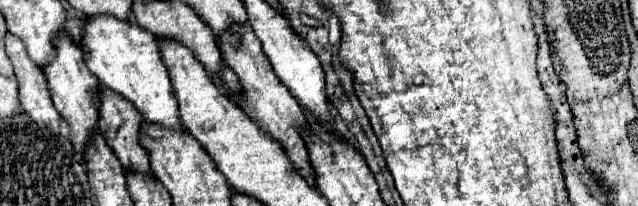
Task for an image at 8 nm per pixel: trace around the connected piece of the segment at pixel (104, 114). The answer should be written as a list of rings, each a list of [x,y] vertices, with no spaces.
[[[99,87],[99,131],[103,133],[107,145],[113,149],[113,153],[117,155],[117,159],[121,161],[121,165],[127,171],[151,175],[149,153],[139,143],[141,113],[137,113],[137,109],[135,109],[135,105],[131,105],[131,101],[119,97],[119,93],[115,93],[107,87]]]

